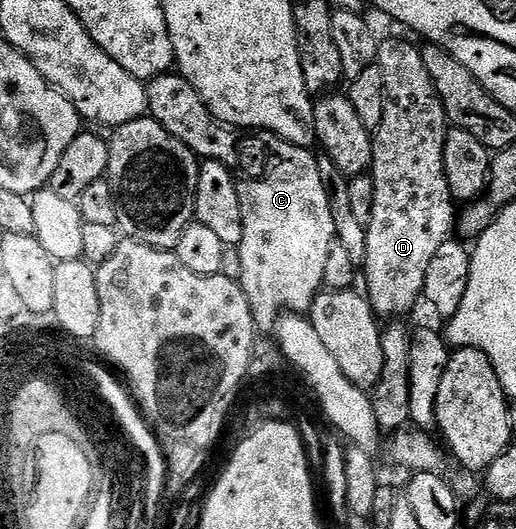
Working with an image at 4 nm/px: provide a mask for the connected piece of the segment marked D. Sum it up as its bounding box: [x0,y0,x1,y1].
[362,39,458,321]

